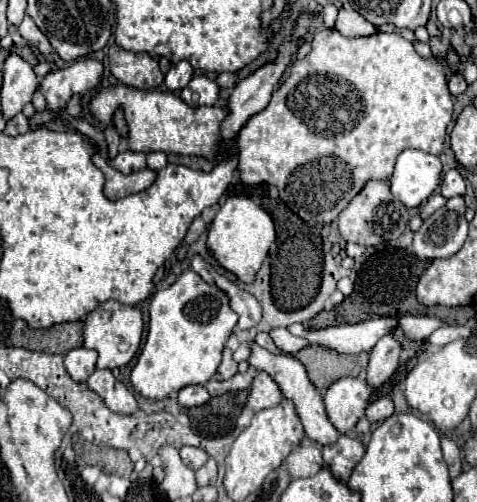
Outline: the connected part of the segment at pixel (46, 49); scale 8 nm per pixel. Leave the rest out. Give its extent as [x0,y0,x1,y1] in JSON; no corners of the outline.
[19,17,53,55]

